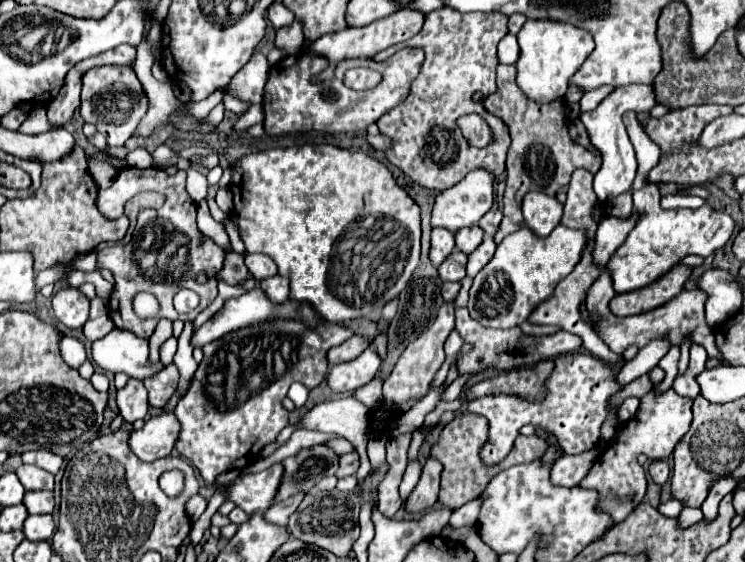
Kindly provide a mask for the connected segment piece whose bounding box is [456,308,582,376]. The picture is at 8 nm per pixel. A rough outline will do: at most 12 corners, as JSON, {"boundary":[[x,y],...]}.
{"boundary":[[456,308],[456,330],[472,350],[458,374],[506,372],[574,352],[570,332],[526,336],[498,332]]}

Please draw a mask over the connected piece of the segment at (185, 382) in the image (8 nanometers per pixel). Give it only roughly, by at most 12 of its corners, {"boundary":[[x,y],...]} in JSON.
{"boundary":[[184,326],[178,338],[174,364],[180,370],[178,396],[188,392],[196,360],[188,344],[192,328]]}

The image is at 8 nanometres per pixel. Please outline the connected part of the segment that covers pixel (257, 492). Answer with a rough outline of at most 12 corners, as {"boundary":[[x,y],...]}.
{"boundary":[[282,464],[230,484],[246,514],[266,512],[280,488]]}

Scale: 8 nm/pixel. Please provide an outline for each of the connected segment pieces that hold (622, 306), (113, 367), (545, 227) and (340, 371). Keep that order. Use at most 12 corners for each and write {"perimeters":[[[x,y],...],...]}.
{"perimeters":[[[676,264],[650,286],[616,294],[614,316],[654,310],[682,292],[692,268]],[[114,328],[92,344],[102,370],[146,380],[164,368],[148,340]],[[528,192],[522,212],[528,228],[546,238],[560,224],[562,204]],[[374,346],[334,366],[326,382],[338,394],[352,394],[378,374]]]}

